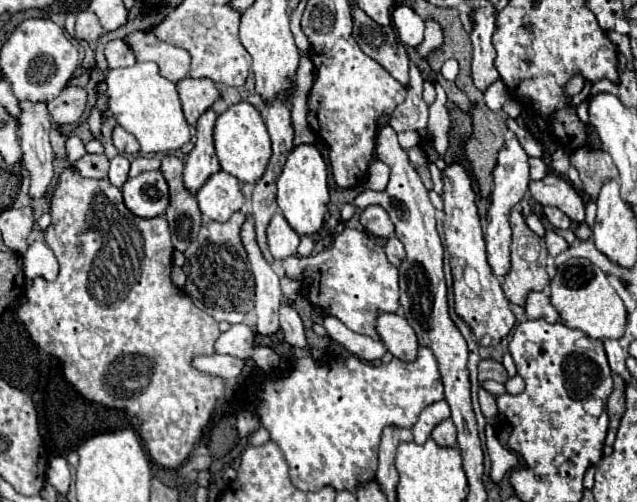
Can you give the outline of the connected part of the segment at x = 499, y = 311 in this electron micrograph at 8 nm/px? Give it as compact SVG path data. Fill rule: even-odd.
M448 165L442 173L444 181L444 235L446 235L446 249L450 255L450 267L454 277L454 311L456 315L474 331L480 345L490 347L496 345L502 337L510 333L516 319L510 311L510 303L504 297L498 279L494 277L488 261L486 261L486 247L480 227L480 217L476 211L476 195L472 189L472 181L468 171L460 165Z

